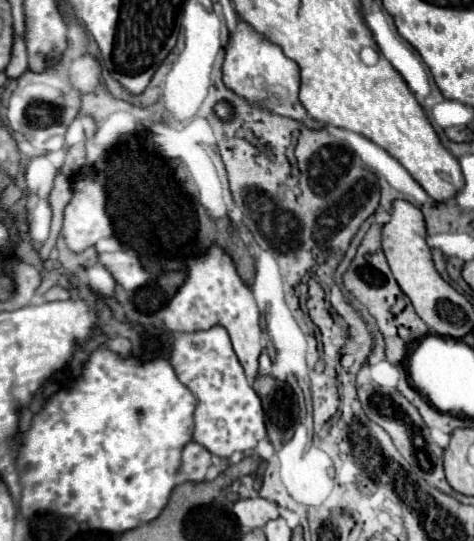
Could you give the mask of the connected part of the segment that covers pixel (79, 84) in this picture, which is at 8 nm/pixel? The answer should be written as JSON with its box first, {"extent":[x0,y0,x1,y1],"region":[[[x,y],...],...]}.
{"extent":[69,55,101,95],"region":[[[83,55],[69,65],[69,81],[83,95],[91,93],[99,85],[99,79],[101,65],[93,55]]]}

